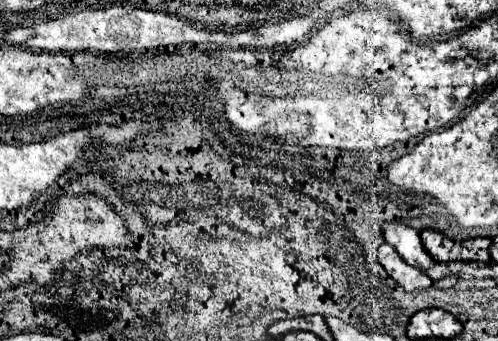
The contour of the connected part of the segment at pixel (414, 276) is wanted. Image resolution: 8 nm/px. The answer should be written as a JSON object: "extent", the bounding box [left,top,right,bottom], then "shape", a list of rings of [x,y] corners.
{"extent":[378,244,456,292],"shape":[[[382,244],[378,248],[378,262],[384,266],[384,270],[406,290],[406,292],[412,292],[412,290],[418,290],[418,288],[452,288],[456,284],[456,276],[446,276],[446,278],[440,278],[440,280],[432,280],[428,278],[424,272],[420,272],[418,268],[406,264],[398,254],[396,250],[390,246],[390,244]]]}

